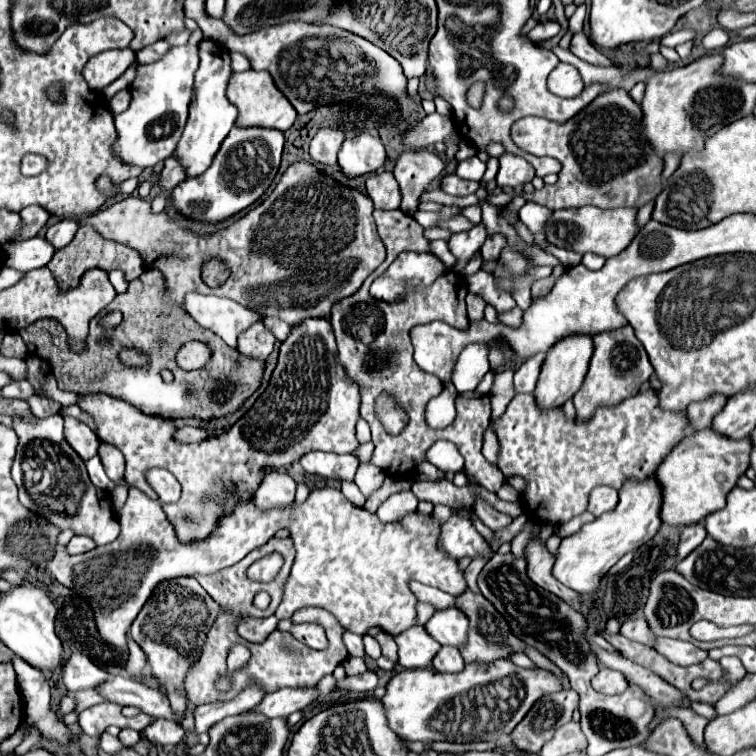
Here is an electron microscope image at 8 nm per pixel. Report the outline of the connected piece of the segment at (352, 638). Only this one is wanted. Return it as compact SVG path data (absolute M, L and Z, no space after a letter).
M346 630L345 634L343 634L343 642L345 642L345 646L347 646L351 656L365 656L363 654L363 642L361 642L359 634Z

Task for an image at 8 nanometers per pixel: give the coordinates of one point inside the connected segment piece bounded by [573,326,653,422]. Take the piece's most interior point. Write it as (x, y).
(619, 365)

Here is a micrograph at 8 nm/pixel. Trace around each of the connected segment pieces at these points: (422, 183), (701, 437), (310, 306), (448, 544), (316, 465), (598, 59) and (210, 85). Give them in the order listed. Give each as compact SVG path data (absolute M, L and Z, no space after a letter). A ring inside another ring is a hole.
M407 150L395 164L395 178L401 186L401 210L413 215L419 206L419 196L445 168L445 162L431 150Z
M709 428L681 440L655 470L655 480L663 492L663 506L659 514L663 524L689 526L703 522L711 512L721 510L725 506L725 494L735 488L739 476L749 468L749 454L749 438L729 440L713 430L709 432Z
M295 162L287 168L277 188L271 192L271 196L265 202L249 210L247 216L243 216L229 228L209 234L209 236L197 236L193 232L177 228L175 220L171 220L165 212L151 214L149 202L137 196L129 196L91 216L83 216L79 224L81 226L89 224L103 238L125 244L133 250L139 250L141 258L145 258L145 268L155 268L163 272L163 278L165 278L163 300L169 306L183 308L185 296L189 292L219 294L263 316L279 316L281 320L293 326L309 316L327 318L333 302L357 292L363 280L385 260L385 248L383 248L381 238L377 236L377 228L375 228L371 212L373 212L373 202L369 196L351 188L339 186L331 176L323 174L313 164ZM211 258L221 258L231 270L229 278L219 288L209 288L201 280L201 266ZM299 274L303 274L309 284L299 284L299 278L293 278Z
M451 514L451 518L441 526L441 548L451 558L475 558L479 554L485 558L493 556L487 540L475 530L471 520L459 514Z
M307 452L307 456L303 456L299 462L309 474L319 474L325 478L339 478L339 480L353 480L355 470L359 466L355 456L331 454L331 452Z
M583 32L577 33L572 37L570 51L573 52L575 56L579 56L579 58L583 58L585 62L595 64L595 66L609 67L613 65L607 56L601 54L601 52L594 47L588 36Z
M203 40L199 44L199 56L201 56L201 64L195 72L189 118L187 118L183 136L179 140L179 148L175 148L175 154L173 154L173 158L179 160L179 164L183 166L187 178L201 176L211 166L215 152L223 142L223 136L227 136L227 132L235 126L235 120L237 120L237 108L225 96L227 80L231 76L229 50L215 40Z

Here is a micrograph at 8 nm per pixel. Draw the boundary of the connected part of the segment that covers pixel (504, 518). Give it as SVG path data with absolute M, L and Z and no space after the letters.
M481 498L475 500L473 510L475 510L475 514L481 518L481 522L483 522L487 528L491 528L491 530L499 530L499 528L505 528L507 524L511 524L511 518L509 518L507 514L497 512L491 504L487 504L487 502L481 500Z

